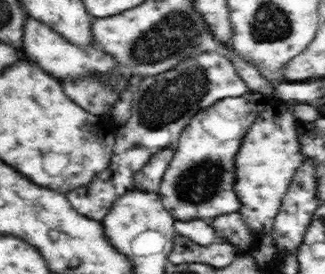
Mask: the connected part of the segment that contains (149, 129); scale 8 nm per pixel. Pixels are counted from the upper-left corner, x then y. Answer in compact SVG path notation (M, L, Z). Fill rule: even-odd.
M213 54L186 60L171 71L144 77L139 93L130 108L130 119L124 130L118 129L108 170L86 186L66 195L70 206L88 219L102 222L114 203L128 191L136 189L136 175L144 169L150 157L164 148L175 147L179 137L196 111L226 97L244 96L249 86L226 58Z

